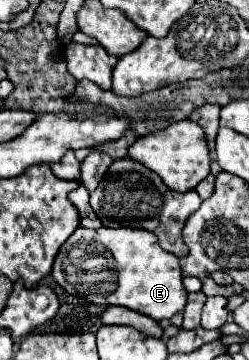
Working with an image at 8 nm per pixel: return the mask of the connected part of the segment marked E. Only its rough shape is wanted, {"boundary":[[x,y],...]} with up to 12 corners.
{"boundary":[[77,228],[51,276],[155,322],[187,304],[149,230]]}

